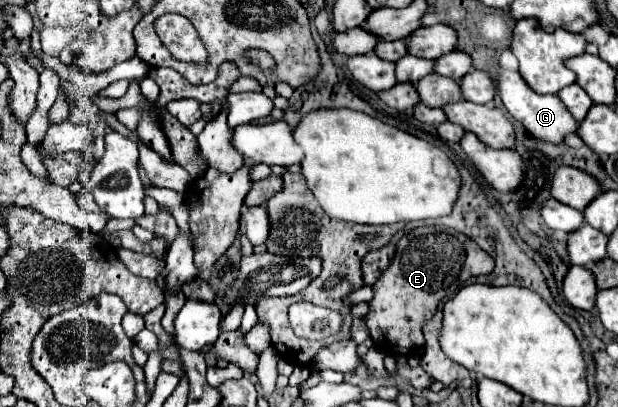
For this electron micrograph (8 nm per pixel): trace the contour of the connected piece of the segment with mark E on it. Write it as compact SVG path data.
M446 226L414 228L396 246L396 256L386 272L374 284L374 298L366 314L366 326L374 340L374 348L398 358L410 356L424 346L422 326L438 308L438 302L450 292L460 290L472 276L490 274L494 260L474 240Z

